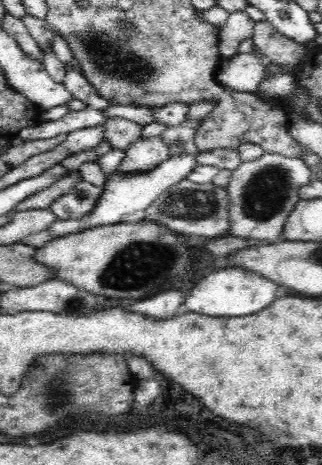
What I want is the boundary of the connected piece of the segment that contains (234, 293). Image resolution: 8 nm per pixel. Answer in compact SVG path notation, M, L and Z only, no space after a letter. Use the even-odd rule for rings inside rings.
M218 267L212 273L197 281L194 289L186 295L186 307L192 313L212 315L212 317L240 317L252 315L268 307L276 299L276 285L260 275L241 267Z

